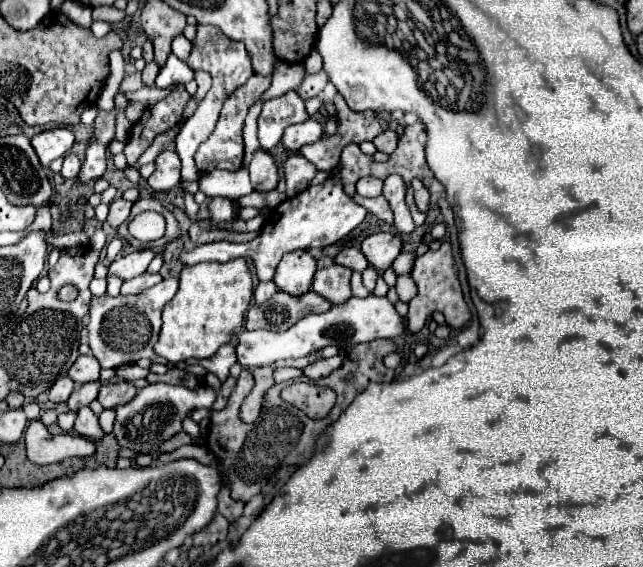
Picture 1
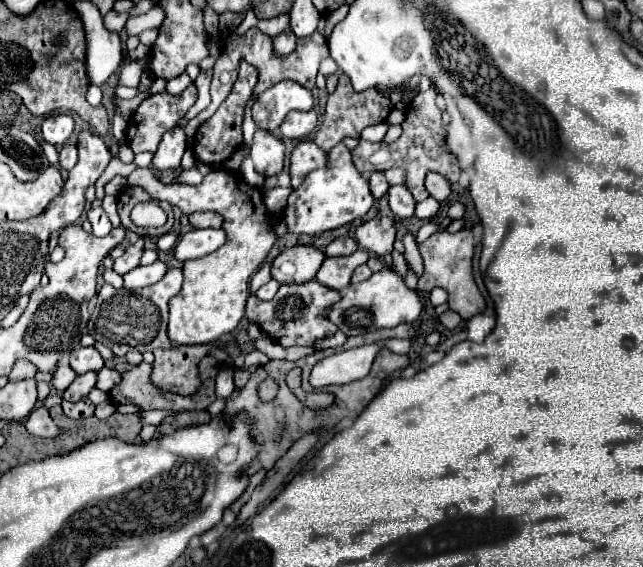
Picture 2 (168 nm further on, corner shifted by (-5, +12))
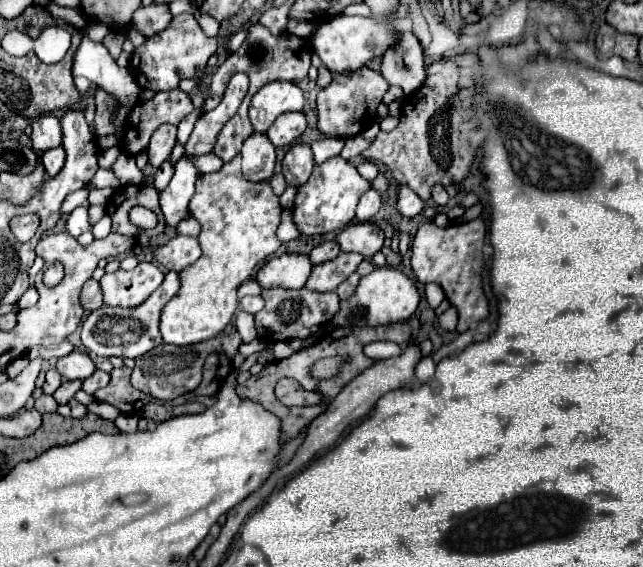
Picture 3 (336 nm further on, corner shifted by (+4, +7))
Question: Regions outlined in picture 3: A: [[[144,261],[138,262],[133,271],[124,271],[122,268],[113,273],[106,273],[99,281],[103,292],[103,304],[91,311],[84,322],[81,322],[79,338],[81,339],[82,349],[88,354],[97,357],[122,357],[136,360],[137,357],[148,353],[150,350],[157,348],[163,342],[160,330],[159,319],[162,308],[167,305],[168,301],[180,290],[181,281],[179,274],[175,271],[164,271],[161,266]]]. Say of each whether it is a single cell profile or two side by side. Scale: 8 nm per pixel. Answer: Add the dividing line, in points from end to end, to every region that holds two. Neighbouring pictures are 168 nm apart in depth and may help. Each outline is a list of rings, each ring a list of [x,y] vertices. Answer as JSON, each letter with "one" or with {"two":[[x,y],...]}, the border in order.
{"A":{"two":[[165,271],[161,283],[139,304],[129,307],[103,304]]}}

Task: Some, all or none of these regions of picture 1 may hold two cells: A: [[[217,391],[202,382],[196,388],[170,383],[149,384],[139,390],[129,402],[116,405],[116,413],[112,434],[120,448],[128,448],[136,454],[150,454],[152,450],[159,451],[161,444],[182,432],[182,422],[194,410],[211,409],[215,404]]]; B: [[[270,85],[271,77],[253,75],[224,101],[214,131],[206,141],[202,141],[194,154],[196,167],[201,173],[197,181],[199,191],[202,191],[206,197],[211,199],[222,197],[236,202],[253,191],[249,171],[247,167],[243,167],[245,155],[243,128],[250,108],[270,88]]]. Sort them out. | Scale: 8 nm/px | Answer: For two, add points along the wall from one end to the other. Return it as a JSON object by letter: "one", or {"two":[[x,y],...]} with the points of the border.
{"A":"one","B":{"two":[[243,167],[235,171],[218,168],[201,173]]}}

